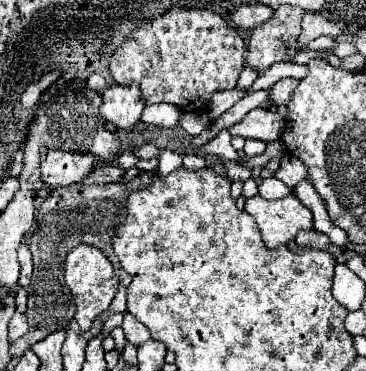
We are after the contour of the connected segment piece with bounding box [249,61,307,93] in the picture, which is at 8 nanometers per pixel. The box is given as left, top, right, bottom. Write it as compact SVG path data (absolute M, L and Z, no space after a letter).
M273 63L263 75L257 77L257 81L251 85L249 93L251 91L257 91L257 89L271 89L279 79L283 77L295 77L295 79L301 79L307 75L307 67L305 65L295 65L295 63Z

